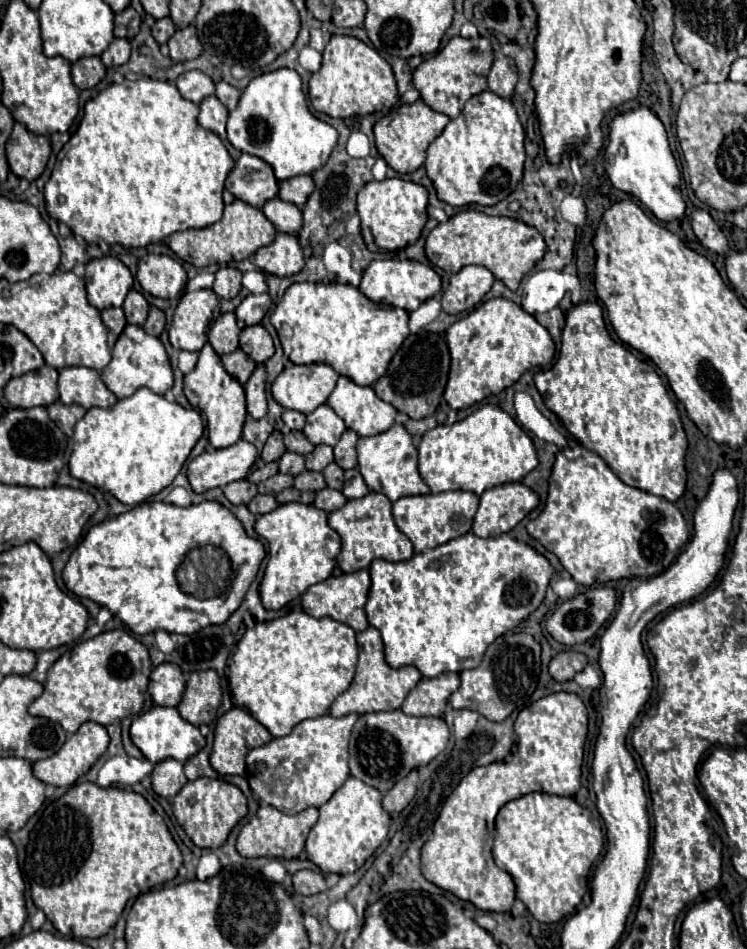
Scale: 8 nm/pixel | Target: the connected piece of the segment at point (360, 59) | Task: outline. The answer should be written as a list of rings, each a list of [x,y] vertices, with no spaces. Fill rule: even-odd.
[[[333,36],[323,50],[323,64],[309,80],[309,100],[317,112],[333,118],[353,118],[373,112],[391,112],[397,104],[397,84],[393,68],[375,48],[353,36]]]

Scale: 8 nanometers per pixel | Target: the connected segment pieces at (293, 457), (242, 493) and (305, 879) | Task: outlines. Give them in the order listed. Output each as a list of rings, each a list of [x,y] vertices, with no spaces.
[[[285,452],[285,454],[279,458],[279,472],[297,476],[297,474],[301,474],[303,470],[305,470],[305,458],[303,458],[301,454]]]
[[[237,480],[237,482],[231,482],[223,488],[223,494],[227,496],[227,500],[235,506],[239,504],[249,504],[249,500],[257,494],[257,486],[249,480]]]
[[[299,870],[299,872],[295,872],[293,874],[293,886],[295,886],[295,892],[299,892],[303,896],[319,894],[319,892],[327,890],[323,874],[317,874],[313,870]]]

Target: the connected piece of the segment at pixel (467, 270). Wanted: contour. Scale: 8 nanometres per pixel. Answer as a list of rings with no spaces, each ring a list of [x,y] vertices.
[[[465,266],[451,276],[449,288],[443,292],[443,310],[457,314],[473,308],[491,290],[495,276],[485,266]]]

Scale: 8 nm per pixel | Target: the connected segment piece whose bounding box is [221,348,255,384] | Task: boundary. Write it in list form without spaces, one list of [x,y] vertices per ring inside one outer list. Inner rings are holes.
[[[237,348],[237,350],[231,352],[231,354],[221,356],[221,360],[223,360],[225,370],[227,370],[233,378],[237,378],[241,384],[245,384],[247,378],[251,376],[251,372],[255,370],[255,362],[249,360],[249,356],[247,356],[245,352],[241,352],[241,348]]]

